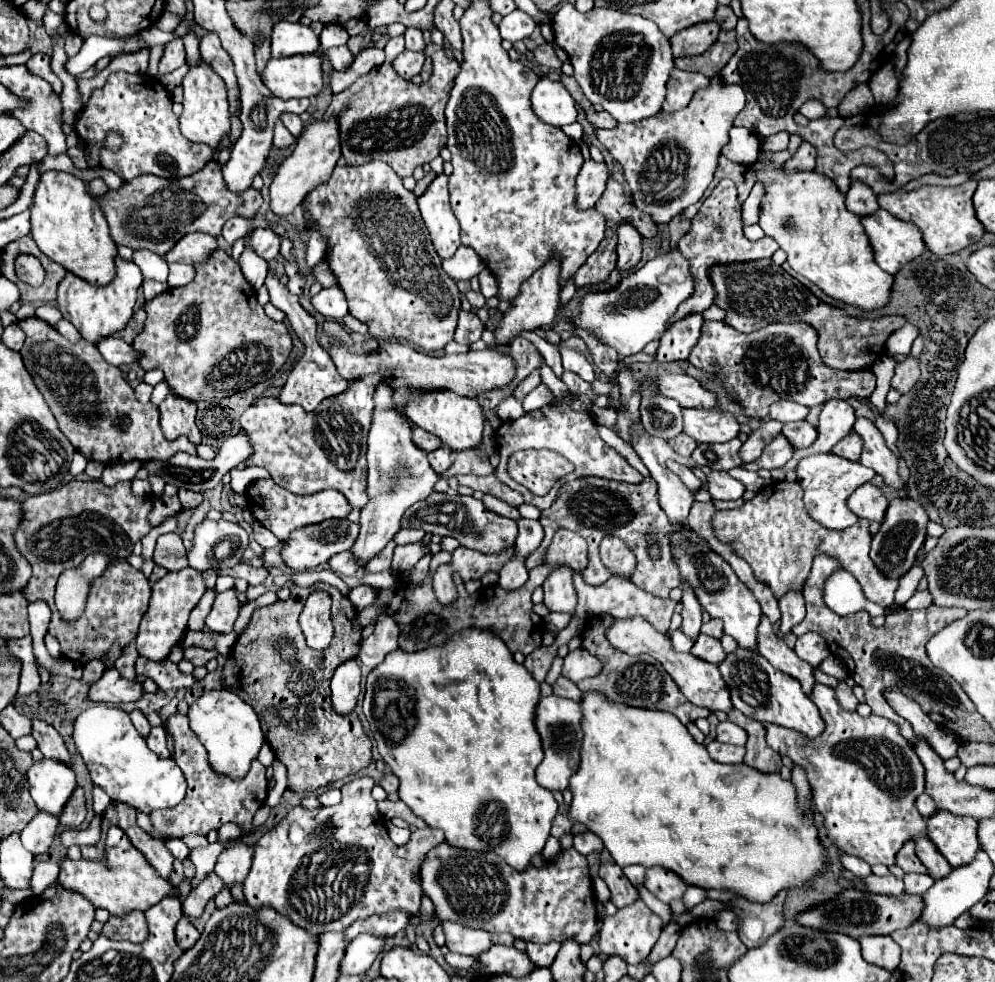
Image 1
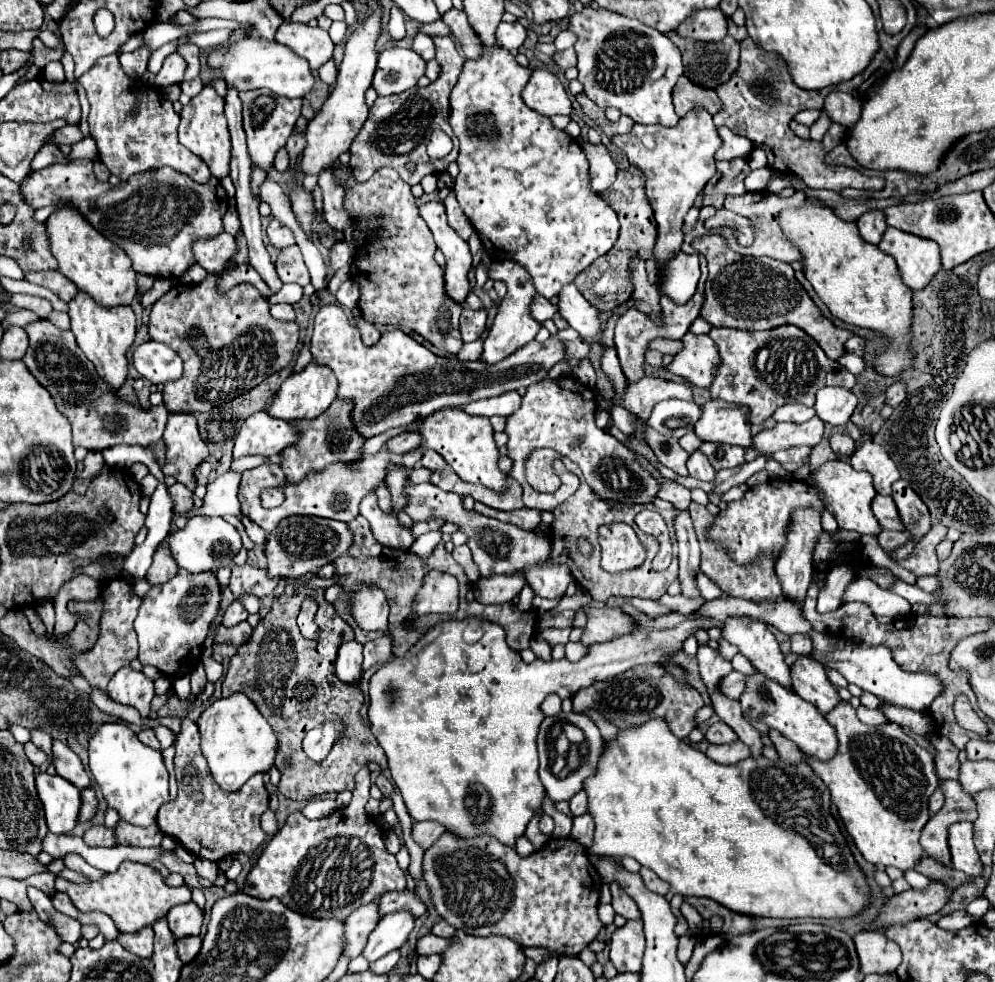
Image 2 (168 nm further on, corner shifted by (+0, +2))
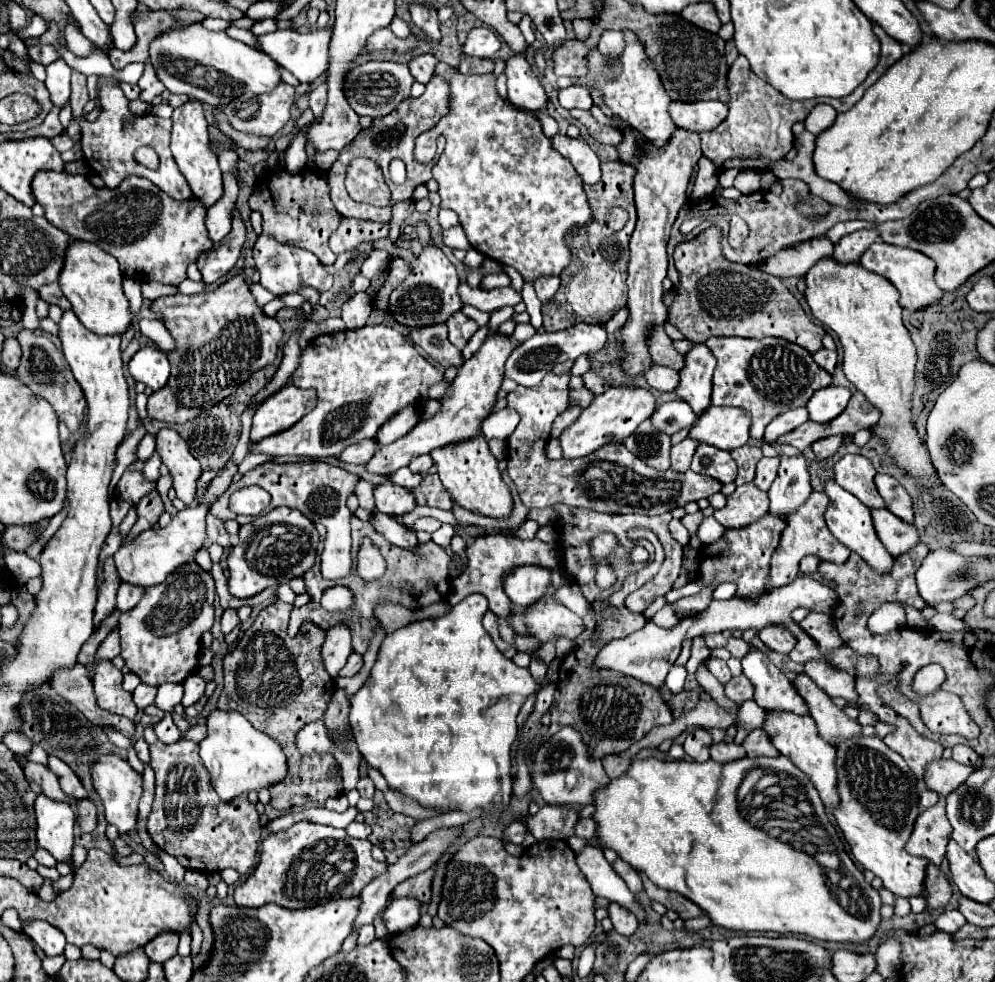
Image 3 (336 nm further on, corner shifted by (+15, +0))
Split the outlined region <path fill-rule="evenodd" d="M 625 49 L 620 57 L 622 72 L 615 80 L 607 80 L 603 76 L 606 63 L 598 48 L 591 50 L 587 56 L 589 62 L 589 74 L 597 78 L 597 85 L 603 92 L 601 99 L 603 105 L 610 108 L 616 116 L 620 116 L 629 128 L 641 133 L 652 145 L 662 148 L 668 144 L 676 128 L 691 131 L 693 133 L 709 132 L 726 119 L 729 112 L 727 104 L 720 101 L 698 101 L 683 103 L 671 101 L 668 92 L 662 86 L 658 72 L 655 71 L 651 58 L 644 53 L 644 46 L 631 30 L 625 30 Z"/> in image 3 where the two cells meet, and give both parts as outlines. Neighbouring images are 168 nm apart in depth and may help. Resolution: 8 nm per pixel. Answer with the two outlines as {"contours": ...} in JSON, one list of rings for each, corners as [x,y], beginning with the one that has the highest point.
{"contours":[[[[625,30],[625,49],[620,57],[622,72],[615,80],[607,80],[603,76],[606,63],[598,48],[591,50],[587,56],[589,62],[589,74],[597,78],[597,85],[603,92],[601,99],[603,105],[610,108],[616,116],[620,116],[629,128],[641,133],[652,145],[662,148],[668,144],[672,134],[676,132],[677,125],[670,117],[669,104],[671,103],[668,92],[662,86],[658,72],[655,71],[651,58],[644,53],[644,46],[631,30]]],[[[671,101],[669,112],[677,128],[699,134],[719,127],[728,116],[729,107],[720,101]]]]}

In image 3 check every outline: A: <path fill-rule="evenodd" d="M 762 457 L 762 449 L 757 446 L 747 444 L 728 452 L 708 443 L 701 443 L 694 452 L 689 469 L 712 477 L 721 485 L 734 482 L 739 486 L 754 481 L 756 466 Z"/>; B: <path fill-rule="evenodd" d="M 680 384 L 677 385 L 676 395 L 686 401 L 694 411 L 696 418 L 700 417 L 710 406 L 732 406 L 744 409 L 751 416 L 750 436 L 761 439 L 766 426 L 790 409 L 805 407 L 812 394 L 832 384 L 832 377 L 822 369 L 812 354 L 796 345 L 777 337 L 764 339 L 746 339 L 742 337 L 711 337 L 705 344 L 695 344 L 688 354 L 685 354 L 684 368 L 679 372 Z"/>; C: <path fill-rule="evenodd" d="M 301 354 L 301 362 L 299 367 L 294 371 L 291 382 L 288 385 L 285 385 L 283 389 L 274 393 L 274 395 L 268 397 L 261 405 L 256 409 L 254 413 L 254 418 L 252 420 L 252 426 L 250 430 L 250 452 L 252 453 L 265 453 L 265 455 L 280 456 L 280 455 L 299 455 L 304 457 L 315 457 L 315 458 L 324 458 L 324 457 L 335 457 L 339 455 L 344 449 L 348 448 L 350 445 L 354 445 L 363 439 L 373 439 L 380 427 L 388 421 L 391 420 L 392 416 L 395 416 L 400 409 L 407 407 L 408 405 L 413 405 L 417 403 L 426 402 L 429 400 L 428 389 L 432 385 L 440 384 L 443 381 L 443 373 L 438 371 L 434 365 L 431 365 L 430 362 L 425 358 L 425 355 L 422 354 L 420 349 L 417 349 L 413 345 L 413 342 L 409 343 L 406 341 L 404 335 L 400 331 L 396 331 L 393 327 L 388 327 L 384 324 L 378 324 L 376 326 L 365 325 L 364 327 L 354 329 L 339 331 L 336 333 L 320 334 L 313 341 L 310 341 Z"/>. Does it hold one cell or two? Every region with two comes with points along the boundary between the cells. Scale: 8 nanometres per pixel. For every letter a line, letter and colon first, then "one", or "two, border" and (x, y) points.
A: two, border (730, 452), (729, 455), (736, 465), (734, 481)
B: two, border (705, 344), (716, 361), (712, 374), (710, 396), (712, 405)
C: two, border (291, 382), (301, 388), (311, 388), (316, 395), (316, 404), (289, 428), (251, 443)

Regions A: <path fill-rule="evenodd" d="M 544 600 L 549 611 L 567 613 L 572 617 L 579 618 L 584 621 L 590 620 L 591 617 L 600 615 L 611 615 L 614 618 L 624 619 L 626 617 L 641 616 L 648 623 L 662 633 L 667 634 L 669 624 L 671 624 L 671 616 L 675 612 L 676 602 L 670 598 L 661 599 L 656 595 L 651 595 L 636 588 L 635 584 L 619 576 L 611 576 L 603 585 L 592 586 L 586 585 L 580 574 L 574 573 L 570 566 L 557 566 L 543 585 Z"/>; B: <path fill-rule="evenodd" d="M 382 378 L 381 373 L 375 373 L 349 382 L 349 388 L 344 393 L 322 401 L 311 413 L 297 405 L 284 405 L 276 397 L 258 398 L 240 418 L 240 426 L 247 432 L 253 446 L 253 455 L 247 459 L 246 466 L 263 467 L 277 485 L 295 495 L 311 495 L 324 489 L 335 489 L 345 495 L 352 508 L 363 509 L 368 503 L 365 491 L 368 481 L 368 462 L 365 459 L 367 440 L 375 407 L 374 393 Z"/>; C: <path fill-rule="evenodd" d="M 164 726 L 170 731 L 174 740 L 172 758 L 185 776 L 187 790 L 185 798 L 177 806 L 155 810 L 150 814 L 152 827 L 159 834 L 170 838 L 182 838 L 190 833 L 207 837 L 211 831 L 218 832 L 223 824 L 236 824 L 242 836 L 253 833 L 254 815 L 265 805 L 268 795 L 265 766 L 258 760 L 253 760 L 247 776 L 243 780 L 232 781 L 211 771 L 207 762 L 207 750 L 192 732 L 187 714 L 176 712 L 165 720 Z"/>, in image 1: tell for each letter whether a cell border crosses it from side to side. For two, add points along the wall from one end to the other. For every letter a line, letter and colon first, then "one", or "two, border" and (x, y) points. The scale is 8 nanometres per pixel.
A: two, border (574, 573), (572, 585), (576, 592), (576, 601), (572, 615)
B: one
C: one

